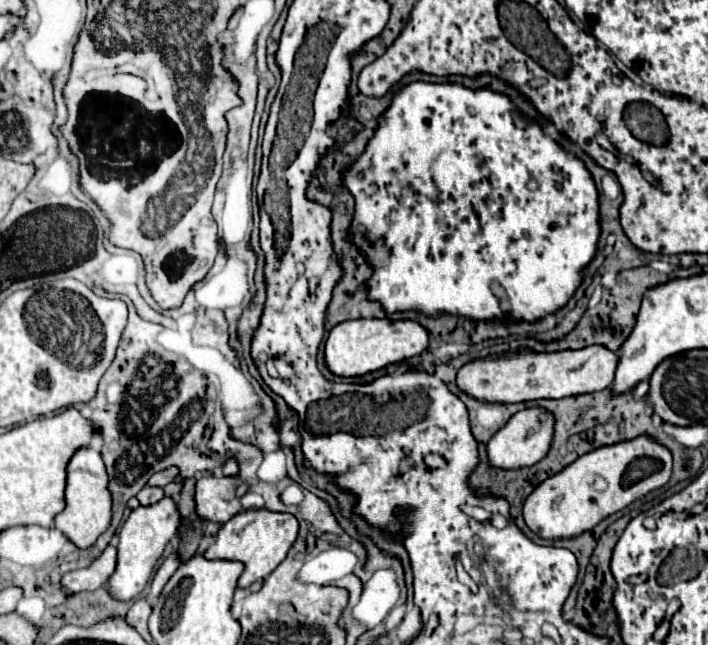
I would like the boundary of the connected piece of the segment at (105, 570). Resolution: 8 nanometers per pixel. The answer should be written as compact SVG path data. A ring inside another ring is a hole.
M107 545L105 551L83 569L69 571L61 577L61 587L69 593L95 591L107 583L107 577L115 571L115 547Z

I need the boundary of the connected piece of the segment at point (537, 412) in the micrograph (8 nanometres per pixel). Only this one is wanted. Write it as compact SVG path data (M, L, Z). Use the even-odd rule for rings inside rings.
M541 407L523 409L515 413L509 419L509 423L503 429L499 429L487 443L489 465L495 469L505 469L505 471L535 465L547 455L547 449L551 447L551 425L553 425L551 413L543 413Z

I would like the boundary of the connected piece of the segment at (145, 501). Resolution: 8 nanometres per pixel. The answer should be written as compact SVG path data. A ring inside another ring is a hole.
M143 487L139 493L137 493L137 499L141 505L153 505L157 501L161 501L165 495L163 495L163 489L155 489L155 487Z

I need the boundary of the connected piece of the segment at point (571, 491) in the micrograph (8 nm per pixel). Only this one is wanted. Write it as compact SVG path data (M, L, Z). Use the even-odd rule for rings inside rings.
M643 435L643 437L637 437L637 439L631 439L631 441L623 441L623 443L617 443L617 445L609 445L609 447L599 447L583 457L579 457L575 463L571 463L569 467L565 467L563 471L559 471L557 475L549 477L547 481L543 481L529 497L527 501L523 503L523 519L527 523L527 527L537 533L539 537L543 539L571 539L571 537L577 537L585 531L591 531L599 521L603 521L605 517L621 511L623 507L631 505L633 501L641 499L643 495L663 487L669 477L671 477L671 453L667 447L659 445L657 441L653 441L651 437ZM601 477L605 479L607 487L603 491L597 491L593 487L595 479Z

